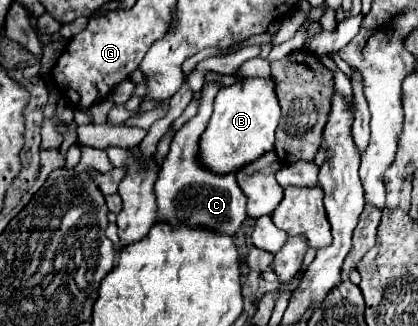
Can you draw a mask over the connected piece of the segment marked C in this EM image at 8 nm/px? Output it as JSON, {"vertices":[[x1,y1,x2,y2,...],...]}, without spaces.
{"vertices":[[204,81,198,113,186,121,180,131,174,135,170,151,162,163,158,181,154,185,156,199,158,199,158,219,168,221,172,225,188,223,188,225,206,225,220,233,236,233,242,221,246,219,246,197,236,181,236,173,224,173,218,175,212,169,208,169,200,161,200,135,204,133,210,117,212,117,212,105,216,93,222,89,220,81]]}

